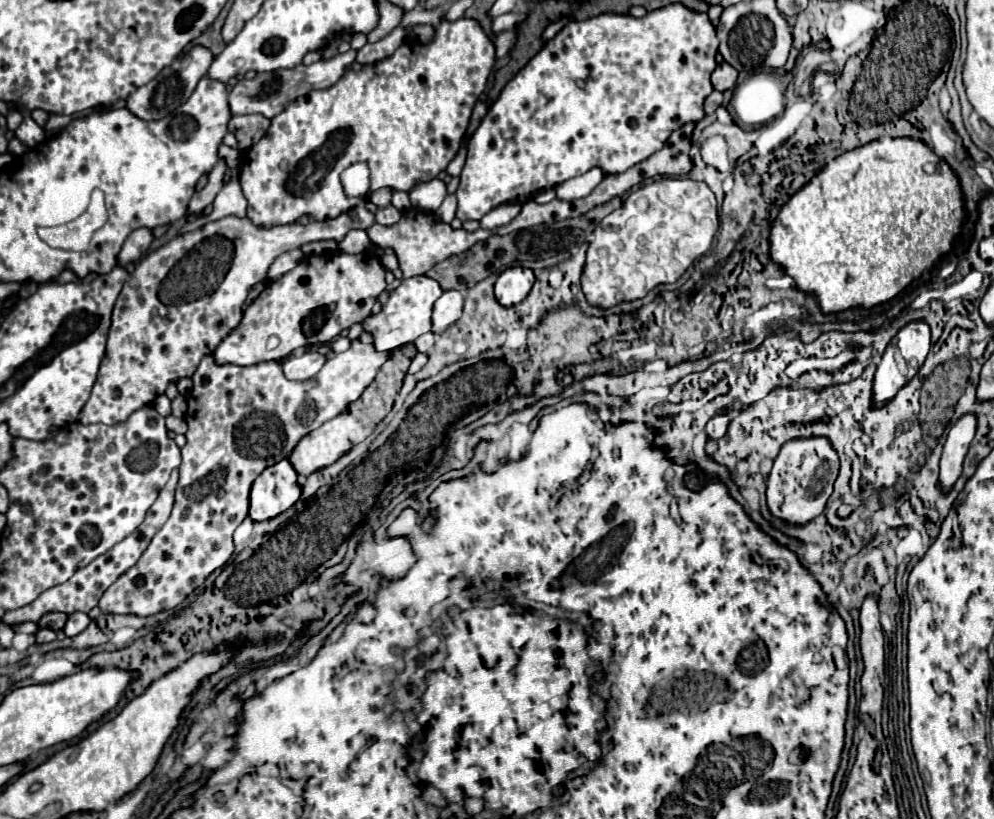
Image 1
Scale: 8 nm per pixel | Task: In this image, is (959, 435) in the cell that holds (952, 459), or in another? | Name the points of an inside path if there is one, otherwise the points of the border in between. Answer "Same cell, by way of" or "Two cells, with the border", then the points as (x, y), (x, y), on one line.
Same cell, by way of (957, 447)

